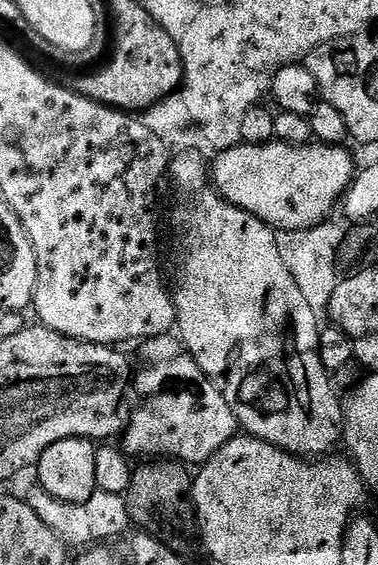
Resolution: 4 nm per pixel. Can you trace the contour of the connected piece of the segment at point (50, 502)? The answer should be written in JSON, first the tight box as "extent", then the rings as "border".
{"extent":[26,485,132,549],"border":[[[34,485],[34,488],[26,493],[26,500],[29,507],[40,517],[40,521],[43,521],[44,525],[48,525],[54,533],[61,537],[62,542],[71,548],[82,547],[78,549],[84,549],[97,543],[109,542],[108,539],[122,534],[125,536],[132,525],[125,496],[118,494],[97,490],[87,502],[64,503],[44,491],[40,485]]]}

